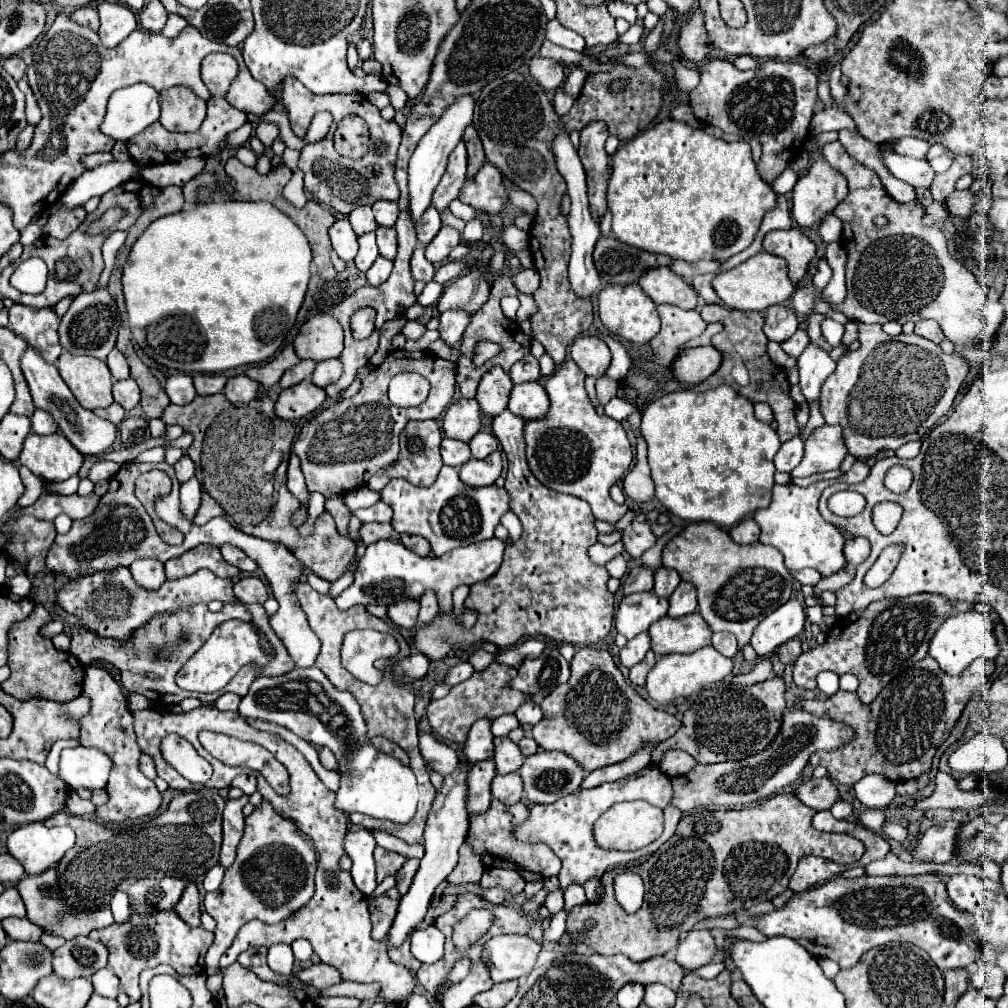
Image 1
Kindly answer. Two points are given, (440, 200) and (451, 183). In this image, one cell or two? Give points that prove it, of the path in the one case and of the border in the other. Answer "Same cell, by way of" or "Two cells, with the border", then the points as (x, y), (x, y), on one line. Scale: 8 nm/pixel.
Same cell, by way of (451, 194)

